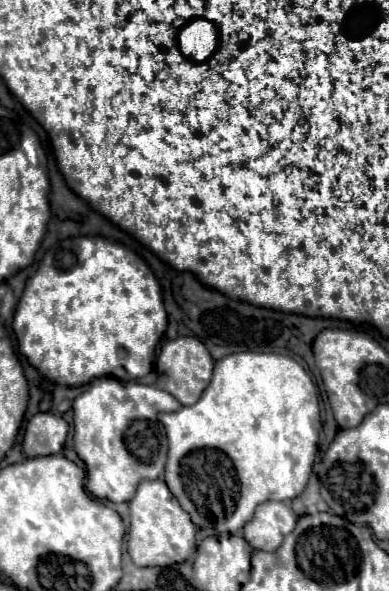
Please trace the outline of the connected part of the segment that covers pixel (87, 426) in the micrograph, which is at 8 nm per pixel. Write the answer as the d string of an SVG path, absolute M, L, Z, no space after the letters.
M114 377L94 379L88 389L74 401L74 449L78 457L86 463L86 489L98 497L112 503L124 503L134 497L136 487L146 479L160 479L164 475L166 463L166 433L164 427L156 427L156 415L160 411L178 411L182 405L166 391L154 385L142 383L120 383Z

